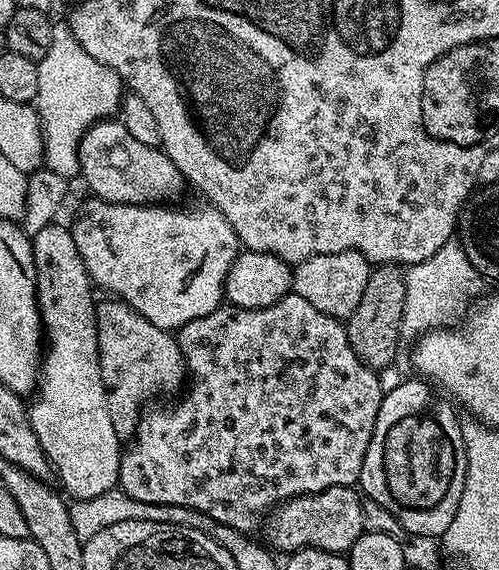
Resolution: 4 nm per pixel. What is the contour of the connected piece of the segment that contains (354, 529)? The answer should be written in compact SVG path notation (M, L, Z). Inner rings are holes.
M337 486L319 494L299 494L297 498L287 498L277 503L265 519L269 545L275 551L285 552L305 550L307 546L330 550L333 554L349 552L352 544L364 533L362 503L363 499L354 486Z

